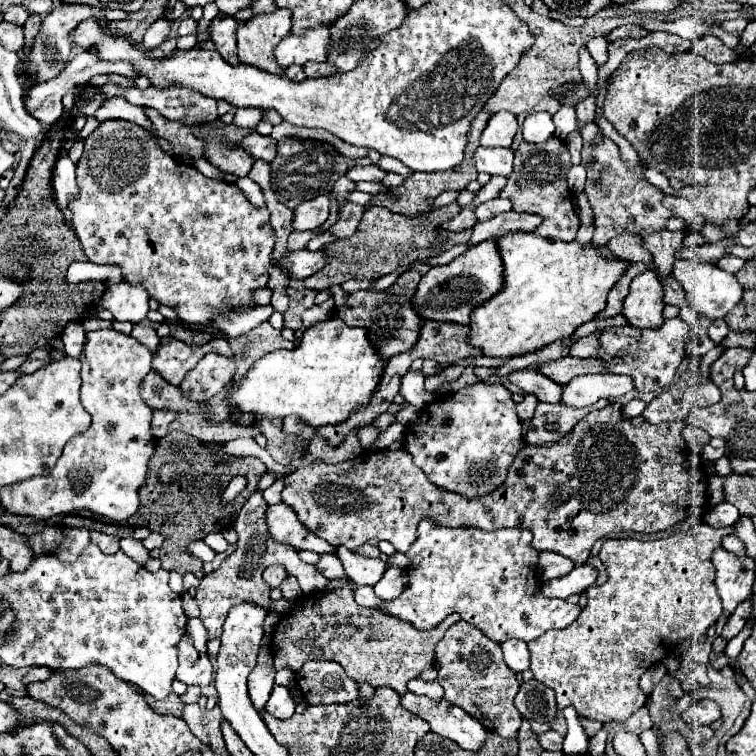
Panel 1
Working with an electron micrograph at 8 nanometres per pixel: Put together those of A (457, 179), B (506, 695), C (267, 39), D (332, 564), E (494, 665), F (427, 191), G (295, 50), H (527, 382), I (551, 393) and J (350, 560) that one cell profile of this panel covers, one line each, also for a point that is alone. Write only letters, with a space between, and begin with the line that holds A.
A F
B E
C
D
G
H I
J

